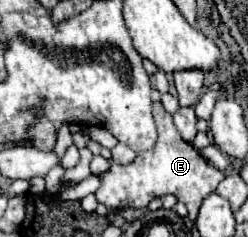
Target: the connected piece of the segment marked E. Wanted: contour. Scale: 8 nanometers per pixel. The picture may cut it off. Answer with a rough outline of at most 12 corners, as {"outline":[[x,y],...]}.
{"outline":[[154,104],[158,140],[98,174],[106,208],[174,194],[194,220],[224,174]]}

